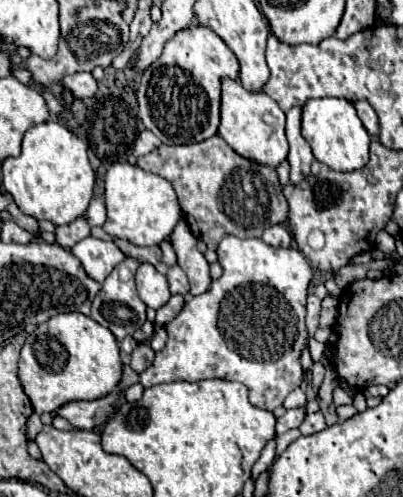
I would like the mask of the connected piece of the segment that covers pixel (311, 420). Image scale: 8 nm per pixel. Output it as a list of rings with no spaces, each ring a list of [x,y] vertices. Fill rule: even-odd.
[[[321,412],[307,414],[305,420],[303,420],[301,426],[299,426],[299,430],[301,430],[303,436],[309,436],[309,434],[315,434],[315,432],[321,432],[321,430],[325,430],[325,428],[327,428],[327,424],[325,424],[325,418],[323,418]]]

